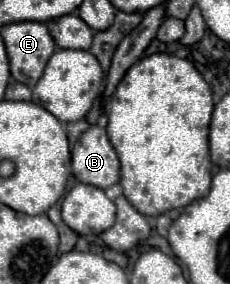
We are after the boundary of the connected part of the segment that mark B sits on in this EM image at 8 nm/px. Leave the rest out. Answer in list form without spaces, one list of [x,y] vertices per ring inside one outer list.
[[[93,125],[79,137],[73,147],[71,167],[77,181],[99,189],[107,189],[119,181],[119,157],[103,127]]]

